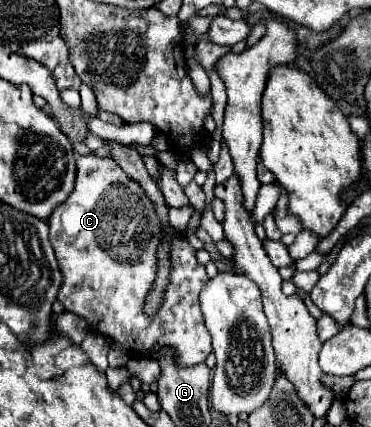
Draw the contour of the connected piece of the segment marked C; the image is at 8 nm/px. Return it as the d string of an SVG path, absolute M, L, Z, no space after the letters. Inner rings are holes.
M85 154L77 158L77 178L75 190L69 194L65 202L61 202L53 214L49 216L49 240L53 244L63 282L59 288L59 300L65 310L79 314L85 318L93 330L113 338L115 342L129 348L133 354L155 358L161 346L173 346L177 352L179 366L195 366L205 362L205 358L213 352L211 336L205 328L201 306L199 306L199 292L201 286L209 280L205 266L197 262L195 250L189 246L187 238L179 232L173 234L177 238L177 246L173 246L173 274L169 280L169 290L165 290L165 302L157 316L149 318L143 312L145 294L153 286L153 278L157 274L157 242L161 242L161 224L153 214L153 204L145 198L145 192L133 178L129 178L113 160L103 160L93 154Z

